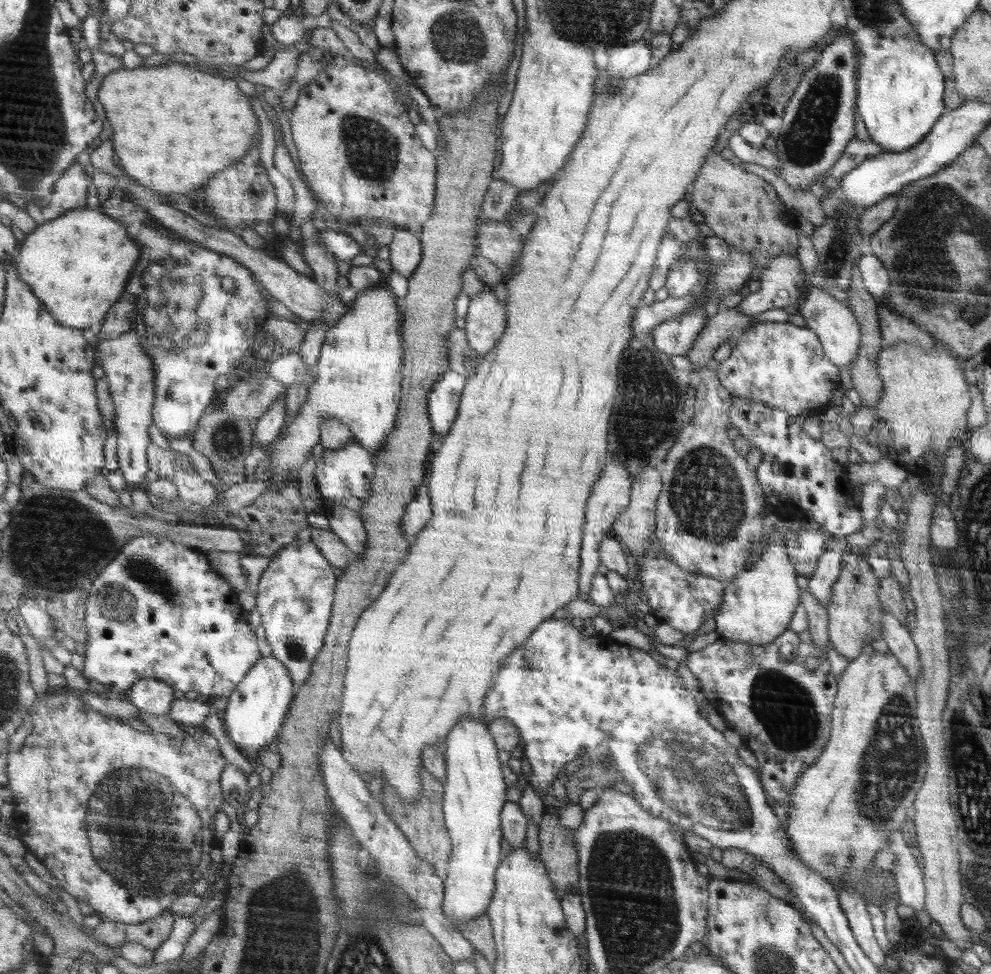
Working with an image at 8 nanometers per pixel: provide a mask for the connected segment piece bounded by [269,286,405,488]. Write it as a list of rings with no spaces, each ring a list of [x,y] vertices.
[[[381,286],[379,292],[359,294],[353,302],[355,310],[339,320],[329,332],[321,352],[319,380],[309,390],[309,400],[299,418],[287,430],[283,440],[273,442],[269,452],[275,456],[273,488],[283,488],[289,468],[299,468],[307,462],[309,454],[321,444],[321,420],[325,416],[337,418],[347,424],[351,434],[369,452],[379,454],[387,446],[387,438],[399,422],[399,410],[403,402],[403,342],[397,330],[397,304],[389,286]]]

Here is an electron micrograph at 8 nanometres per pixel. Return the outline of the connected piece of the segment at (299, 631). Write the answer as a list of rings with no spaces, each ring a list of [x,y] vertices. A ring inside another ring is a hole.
[[[293,542],[273,558],[259,578],[257,610],[261,614],[261,630],[273,646],[273,658],[289,668],[297,690],[313,676],[319,652],[327,646],[339,584],[333,568],[315,542]]]

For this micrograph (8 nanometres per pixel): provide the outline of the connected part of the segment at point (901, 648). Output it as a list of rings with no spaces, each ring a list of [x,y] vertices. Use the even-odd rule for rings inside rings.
[[[883,614],[883,642],[887,642],[889,652],[899,660],[899,664],[909,674],[911,682],[917,682],[923,674],[917,646],[911,642],[911,634],[905,632],[899,620],[895,620],[891,614]]]

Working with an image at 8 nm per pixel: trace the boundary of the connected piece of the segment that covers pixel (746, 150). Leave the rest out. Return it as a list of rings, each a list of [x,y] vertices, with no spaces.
[[[737,132],[727,138],[725,148],[743,164],[759,164],[759,166],[765,166],[769,170],[775,170],[779,166],[775,152],[769,148],[769,144],[763,148],[755,148],[751,144],[747,144]]]

